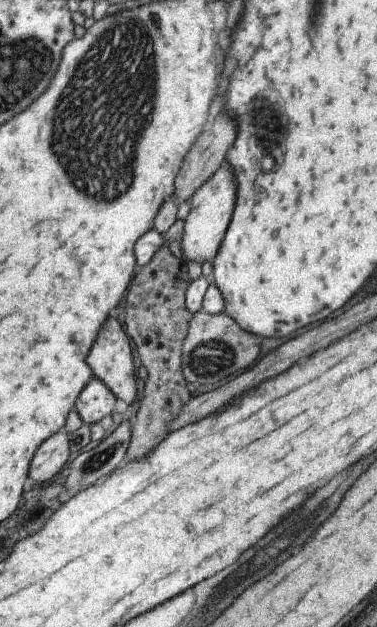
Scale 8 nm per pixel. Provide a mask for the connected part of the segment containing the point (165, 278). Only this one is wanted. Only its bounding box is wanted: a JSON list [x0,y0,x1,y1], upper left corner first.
[123,238,191,461]

